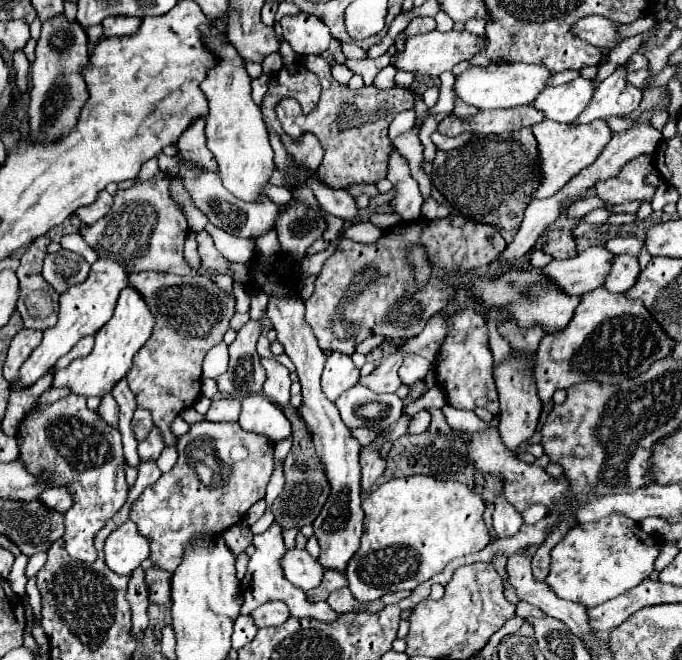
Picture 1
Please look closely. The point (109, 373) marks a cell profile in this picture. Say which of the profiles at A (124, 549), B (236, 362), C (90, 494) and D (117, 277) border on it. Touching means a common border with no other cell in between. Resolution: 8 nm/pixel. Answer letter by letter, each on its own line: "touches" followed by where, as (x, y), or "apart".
A: apart
B: apart
C: touches (78, 394)
D: touches (113, 310)

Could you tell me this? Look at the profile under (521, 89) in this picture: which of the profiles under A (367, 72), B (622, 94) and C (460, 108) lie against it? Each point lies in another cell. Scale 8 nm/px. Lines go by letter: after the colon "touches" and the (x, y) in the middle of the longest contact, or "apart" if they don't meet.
A: apart
B: apart
C: touches (465, 102)

